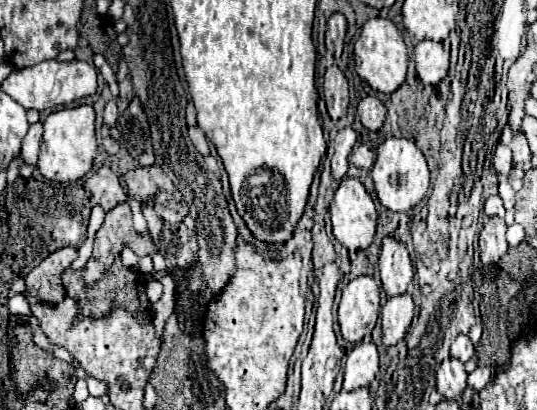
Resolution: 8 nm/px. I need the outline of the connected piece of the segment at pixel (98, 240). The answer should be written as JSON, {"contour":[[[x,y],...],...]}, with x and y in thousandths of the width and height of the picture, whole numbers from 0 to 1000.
{"contour":[[[225,495],[210,505],[199,524],[184,563],[177,568],[173,622],[155,651],[155,690],[158,700],[173,700],[210,646],[214,627],[229,612],[229,602],[244,602],[259,627],[281,622],[285,588],[259,578],[244,554],[244,510],[240,495]]]}

